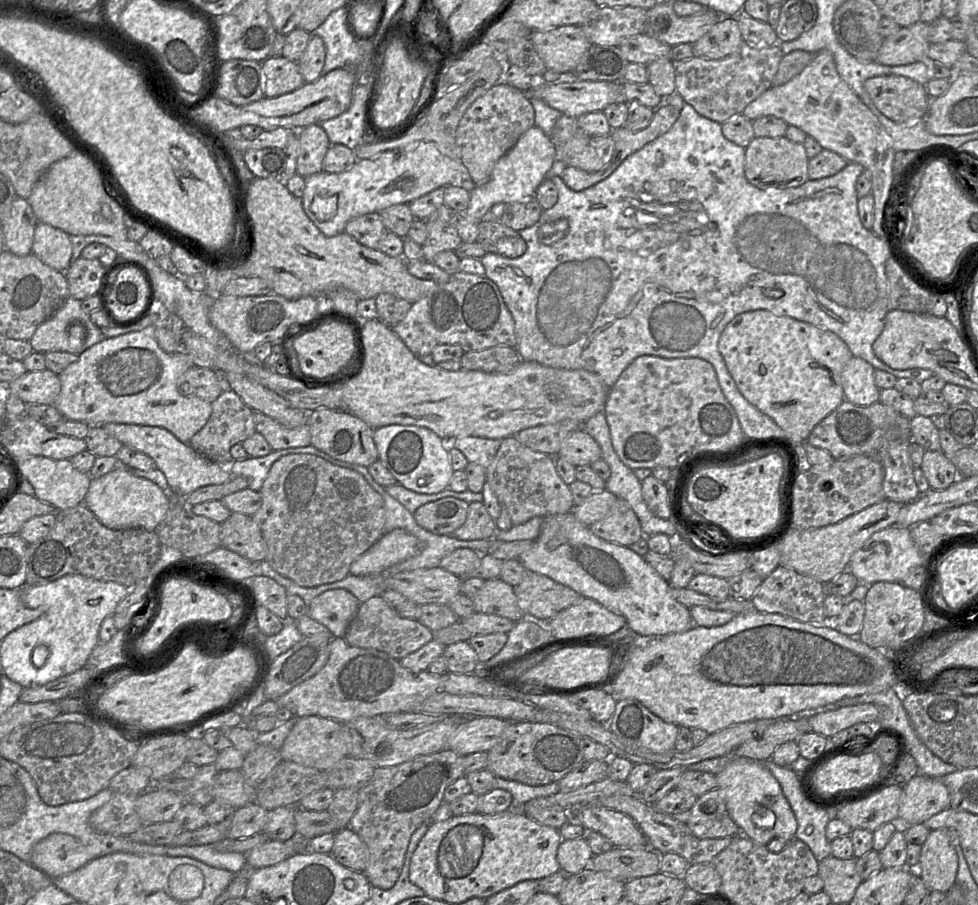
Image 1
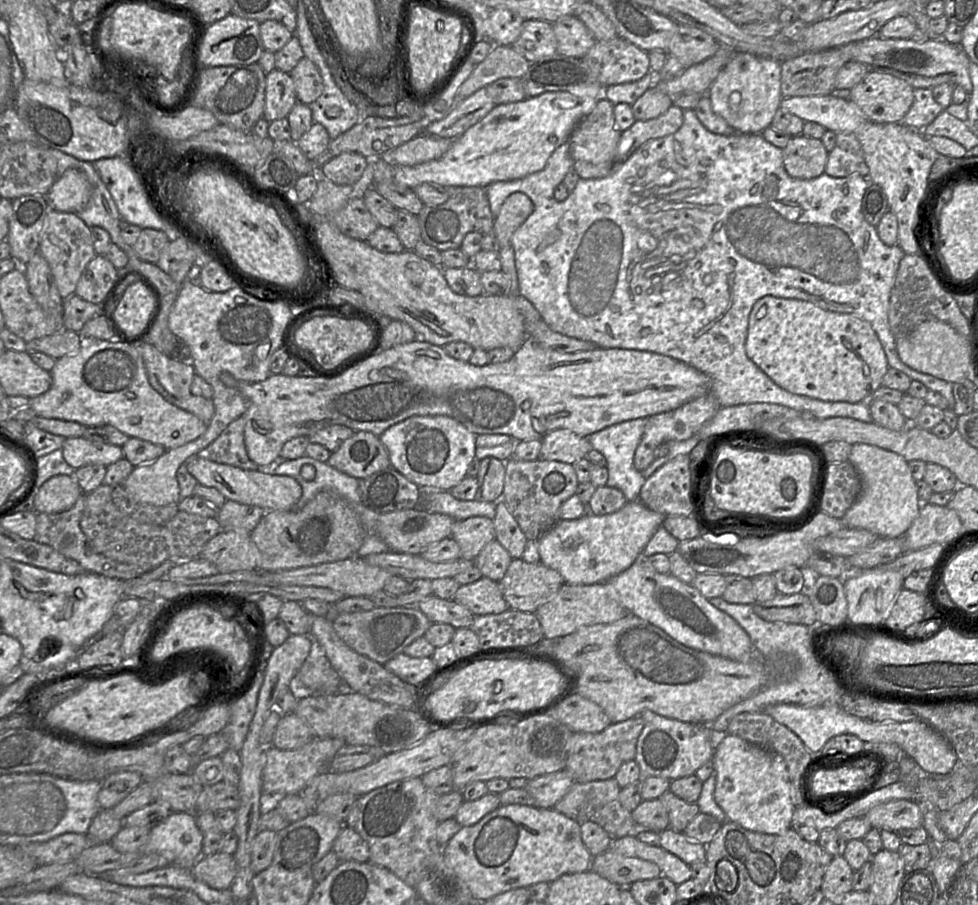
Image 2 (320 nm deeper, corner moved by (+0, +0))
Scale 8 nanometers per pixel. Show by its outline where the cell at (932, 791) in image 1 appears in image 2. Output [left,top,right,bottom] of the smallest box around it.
[864,799,923,831]

